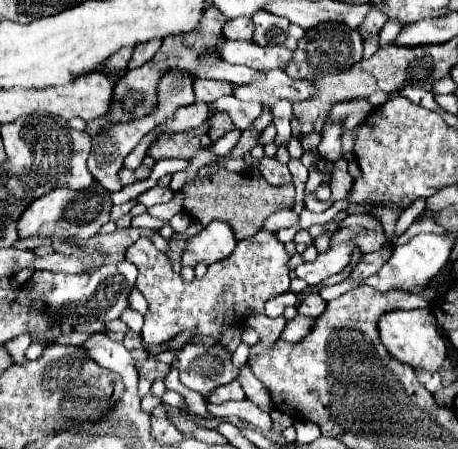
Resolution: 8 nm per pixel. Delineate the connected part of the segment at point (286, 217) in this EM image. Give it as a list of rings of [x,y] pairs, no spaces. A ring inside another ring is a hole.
[[[282,210],[282,212],[276,212],[272,216],[272,220],[268,220],[268,228],[266,230],[278,232],[280,228],[290,228],[294,224],[298,224],[298,216],[294,214],[294,210]]]

